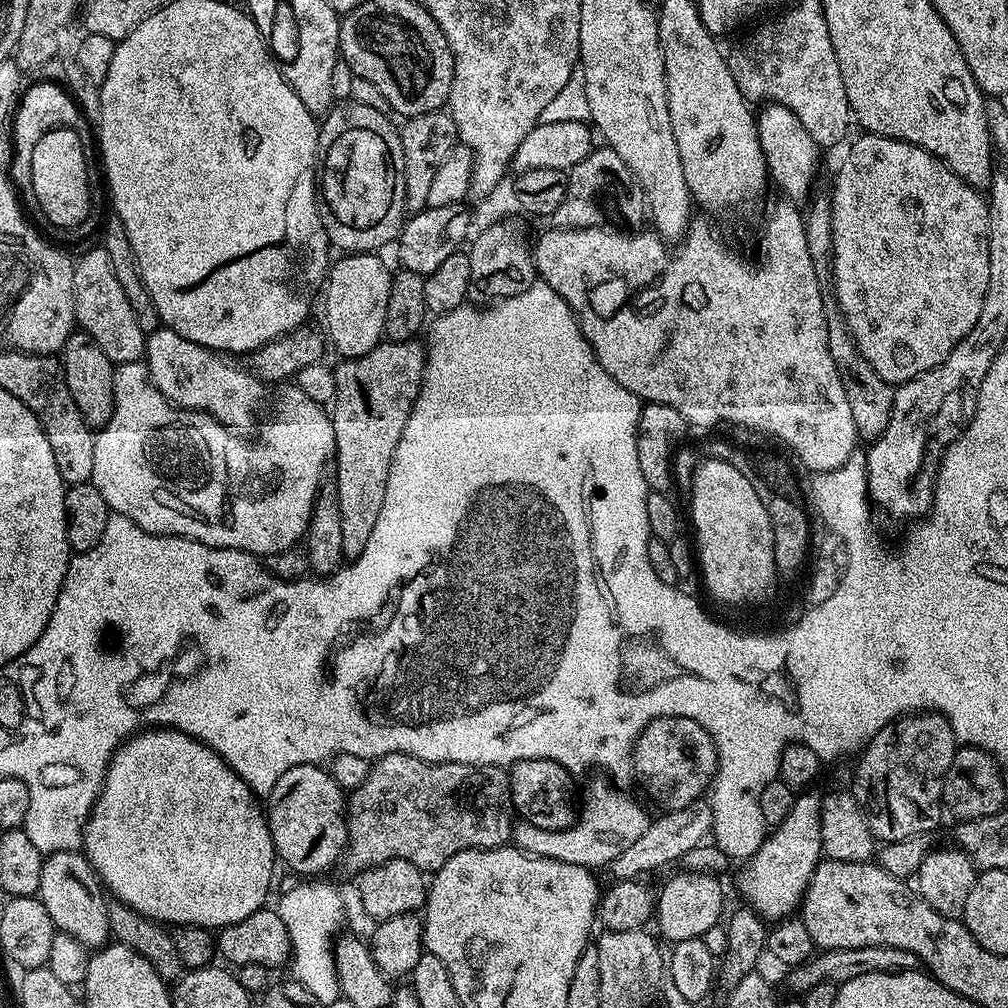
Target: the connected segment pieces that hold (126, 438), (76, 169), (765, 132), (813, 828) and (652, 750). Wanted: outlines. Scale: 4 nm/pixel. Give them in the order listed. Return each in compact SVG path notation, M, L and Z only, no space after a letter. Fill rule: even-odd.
M135 360L125 364L115 365L114 368L114 414L106 422L106 426L95 433L94 442L94 474L91 484L106 498L106 506L109 513L130 518L142 530L152 532L156 536L184 536L188 540L197 540L206 546L215 548L237 548L248 552L257 558L267 558L276 552L287 548L297 547L305 539L308 524L311 522L312 509L318 493L321 491L320 475L324 467L329 467L330 457L336 451L336 439L334 438L334 426L332 417L326 411L325 405L314 402L299 386L288 386L284 393L276 400L276 413L272 416L272 425L264 432L264 440L257 444L251 444L248 440L239 440L235 431L229 430L220 424L207 412L194 412L190 408L178 408L167 400L160 391L152 385L148 377L147 363Z
M55 128L34 146L30 171L34 173L35 207L56 228L76 228L92 208L92 188L88 185L88 156L76 128Z
M765 103L761 108L764 109L756 116L756 129L771 183L780 184L784 191L781 193L787 199L793 202L804 199L807 201L813 195L812 183L815 182L816 171L820 168L822 149L814 142L814 138L810 138L810 130L806 130L800 119L790 110L786 110L786 106Z
M804 790L799 793L786 818L781 824L775 825L772 832L761 839L758 850L743 865L740 872L740 892L744 895L743 903L753 908L765 922L777 922L791 917L801 907L802 897L808 889L814 870L820 865L824 847L822 846L822 822L820 821L821 793L816 790Z
M660 716L651 720L636 739L632 770L635 779L640 779L641 786L661 804L661 809L685 808L705 795L712 775L717 775L716 747L698 722L681 716Z

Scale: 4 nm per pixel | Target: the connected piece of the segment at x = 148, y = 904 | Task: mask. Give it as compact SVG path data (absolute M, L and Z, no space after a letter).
M150 728L137 732L117 748L111 762L108 763L108 772L104 776L100 797L96 799L92 815L84 826L82 851L100 877L103 887L115 899L138 910L138 914L148 916L165 926L191 926L205 930L219 930L234 922L242 922L242 918L250 918L250 914L265 907L269 903L268 891L272 888L272 871L275 870L276 864L278 865L266 812L252 787L213 748L176 728Z

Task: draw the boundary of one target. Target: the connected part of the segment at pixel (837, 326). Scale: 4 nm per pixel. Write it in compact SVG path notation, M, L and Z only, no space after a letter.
M825 295L824 313L828 323L830 358L834 358L834 366L840 368L842 386L846 386L846 398L850 402L850 410L854 410L854 426L856 427L857 437L861 441L871 442L877 440L884 433L890 422L896 388L884 381L870 366L870 362L866 362L866 358L860 352L860 347L856 344L853 329L850 327L849 321L848 324L844 321L839 306L841 307L835 295Z

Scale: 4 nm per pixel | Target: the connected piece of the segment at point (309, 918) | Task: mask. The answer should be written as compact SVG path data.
M316 878L300 882L297 888L292 888L280 898L280 904L275 905L276 913L286 922L286 930L290 934L292 954L290 957L291 979L306 986L310 994L314 994L321 1006L330 1006L341 999L338 986L338 970L332 949L341 935L340 927L344 924L344 900L336 892L328 892L328 888Z

